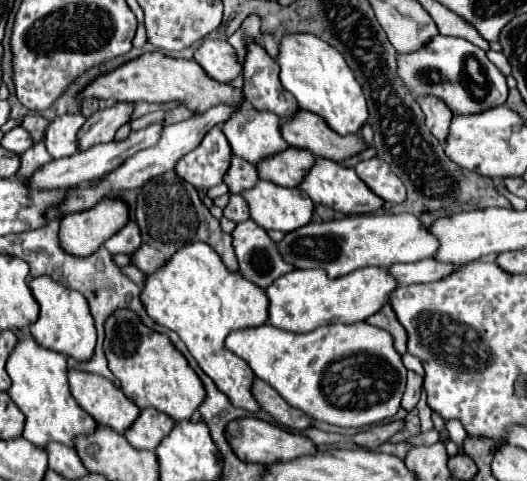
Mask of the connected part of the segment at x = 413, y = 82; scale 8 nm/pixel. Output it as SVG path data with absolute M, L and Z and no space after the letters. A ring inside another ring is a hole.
M437 35L429 45L421 47L417 53L397 53L397 77L405 81L409 93L415 101L419 101L423 95L437 97L439 101L445 101L445 105L457 113L457 115L469 115L469 113L483 113L485 109L493 109L497 105L503 105L507 101L507 83L505 75L487 59L485 51L469 43L461 37L449 37L449 35ZM475 57L479 61L481 73L485 77L485 83L475 83L465 73L465 59ZM473 83L473 93L469 91L469 85Z

